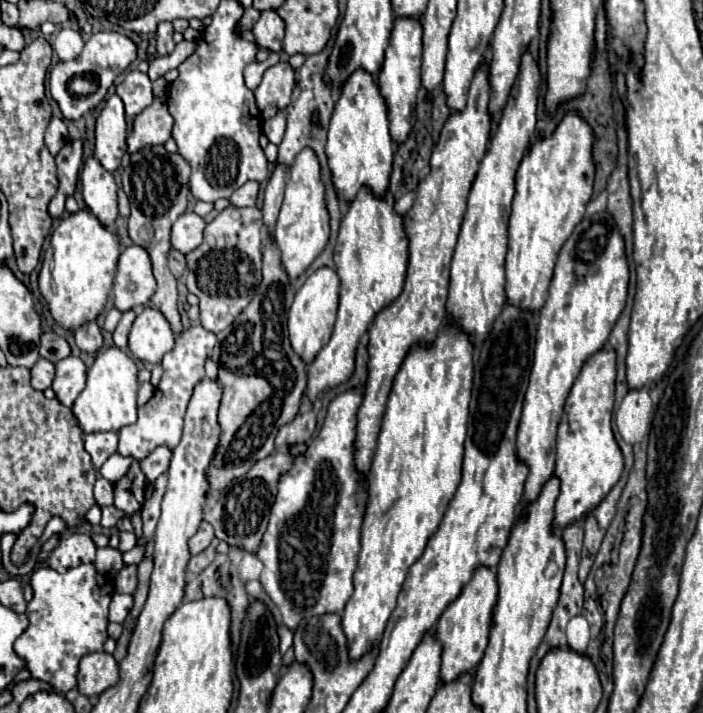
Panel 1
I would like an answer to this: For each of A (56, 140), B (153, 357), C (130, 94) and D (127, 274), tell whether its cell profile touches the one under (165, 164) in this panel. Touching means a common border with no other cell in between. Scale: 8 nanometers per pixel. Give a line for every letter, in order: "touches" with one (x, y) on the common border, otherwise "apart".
A: apart
B: touches (165, 318)
C: apart
D: touches (152, 269)

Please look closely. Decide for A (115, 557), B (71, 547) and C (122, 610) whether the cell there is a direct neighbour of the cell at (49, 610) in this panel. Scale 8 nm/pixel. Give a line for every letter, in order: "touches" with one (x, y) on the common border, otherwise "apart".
A: touches (101, 572)
B: touches (68, 568)
C: touches (109, 605)

